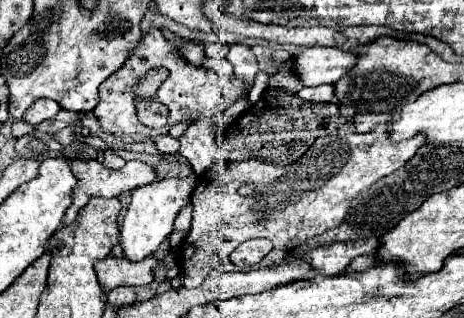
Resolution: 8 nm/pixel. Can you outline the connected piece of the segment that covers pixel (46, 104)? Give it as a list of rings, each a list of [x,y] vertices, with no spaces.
[[[39,98],[39,100],[35,100],[35,102],[27,108],[27,112],[23,114],[23,120],[25,120],[27,124],[35,126],[35,124],[41,124],[41,122],[45,122],[45,120],[55,118],[55,114],[57,114],[59,110],[61,110],[61,108],[57,106],[57,102],[47,100],[47,98]]]

